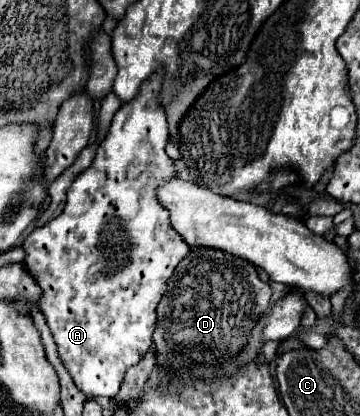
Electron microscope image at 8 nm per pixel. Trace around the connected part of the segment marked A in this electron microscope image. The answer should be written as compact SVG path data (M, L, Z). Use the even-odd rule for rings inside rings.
M160 67L154 75L150 75L146 79L146 83L142 83L138 95L128 101L126 105L122 105L118 109L118 113L114 115L112 119L112 125L104 137L104 141L100 143L98 151L96 151L96 157L94 157L94 163L82 171L74 183L70 185L68 189L68 197L66 197L66 205L64 205L64 211L52 219L50 223L46 223L44 227L36 227L28 237L26 241L22 243L22 249L26 251L26 257L24 257L24 263L26 267L32 271L32 275L38 279L40 287L44 289L44 295L42 295L42 303L40 303L40 311L44 313L46 317L46 323L52 331L52 337L56 341L56 347L58 347L58 355L60 355L60 361L64 363L64 367L68 369L68 373L72 375L76 387L86 395L86 399L94 399L94 397L114 397L122 385L122 379L126 375L126 371L130 367L134 367L134 363L138 363L138 359L142 359L142 355L146 355L146 351L150 349L152 345L152 331L156 327L156 305L158 301L162 299L164 291L166 291L166 281L170 279L174 267L180 263L182 257L188 255L190 247L186 245L186 241L182 239L182 235L178 235L178 231L174 231L174 227L170 227L170 215L168 211L156 201L156 195L154 195L154 189L158 185L162 185L164 181L176 177L176 167L172 165L170 157L166 155L164 147L166 147L166 141L170 137L170 131L168 131L168 117L166 117L166 107L160 103L160 91L162 91L162 79L164 79L164 67Z

